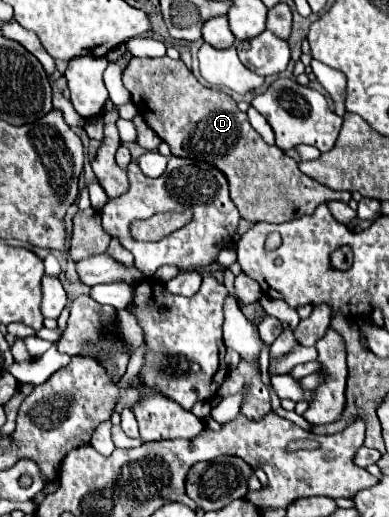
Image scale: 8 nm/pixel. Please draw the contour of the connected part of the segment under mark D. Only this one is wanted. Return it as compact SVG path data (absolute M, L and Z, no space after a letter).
M132 57L122 79L132 93L136 109L142 109L138 113L156 135L170 145L172 155L202 159L224 171L230 183L230 199L238 207L242 219L254 223L282 223L296 219L314 211L314 207L310 207L314 195L332 191L304 175L298 169L298 163L276 145L266 145L248 123L246 113L236 107L236 101L218 89L204 87L182 59Z

